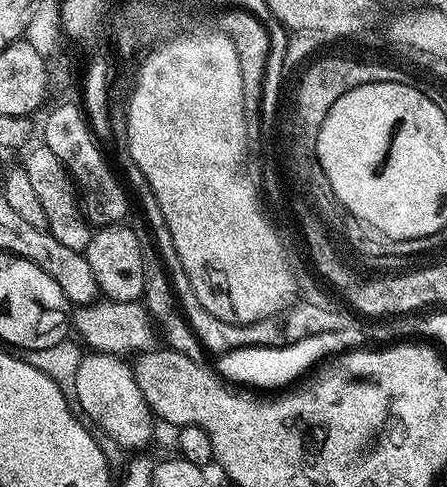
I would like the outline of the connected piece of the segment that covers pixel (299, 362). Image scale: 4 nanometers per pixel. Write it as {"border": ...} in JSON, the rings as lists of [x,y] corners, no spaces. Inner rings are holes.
{"border":[[[351,326],[327,331],[323,334],[309,335],[302,341],[285,347],[239,347],[220,353],[215,370],[221,378],[237,386],[246,386],[255,390],[279,390],[304,377],[322,358],[332,357],[345,351],[362,347],[364,332]]]}

